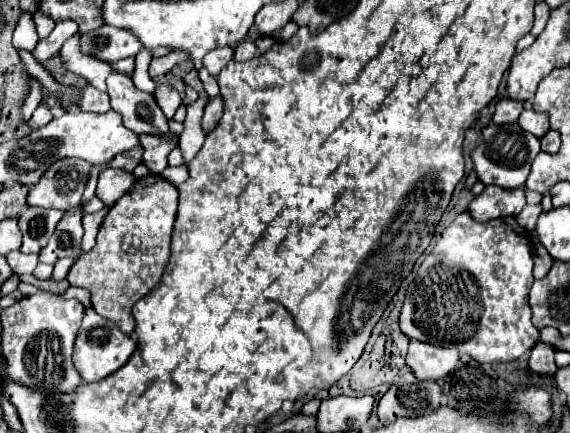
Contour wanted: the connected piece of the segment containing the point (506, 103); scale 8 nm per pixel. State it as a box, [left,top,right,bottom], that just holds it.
[492,98,524,124]

